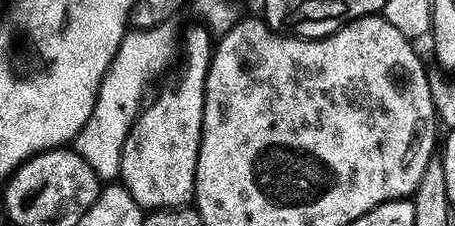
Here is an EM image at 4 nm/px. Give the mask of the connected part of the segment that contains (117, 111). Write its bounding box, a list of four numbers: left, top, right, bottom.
[71,32,157,180]

